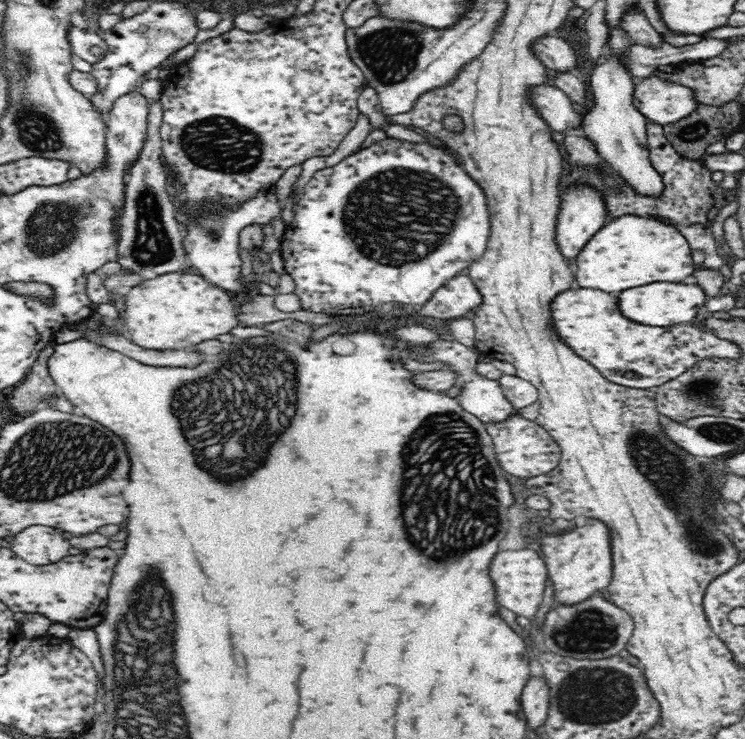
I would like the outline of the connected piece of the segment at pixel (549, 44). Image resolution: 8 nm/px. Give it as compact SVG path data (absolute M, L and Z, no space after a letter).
M556 34L542 36L532 44L532 53L551 73L558 71L576 72L576 54L563 39Z

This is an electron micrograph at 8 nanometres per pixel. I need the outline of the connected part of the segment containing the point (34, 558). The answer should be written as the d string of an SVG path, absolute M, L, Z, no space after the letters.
M35 525L10 538L12 549L25 562L45 566L61 562L71 544L50 526Z

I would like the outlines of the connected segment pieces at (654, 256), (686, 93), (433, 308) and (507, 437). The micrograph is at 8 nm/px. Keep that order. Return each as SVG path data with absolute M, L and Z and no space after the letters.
M626 214L606 224L576 256L576 280L582 288L622 292L650 282L682 282L698 268L692 262L692 249L674 228L656 220Z
M650 75L635 84L634 106L647 118L661 125L678 122L698 108L694 90L665 83L658 75Z
M459 274L414 312L422 319L429 316L442 319L467 317L482 304L482 298L474 281L468 275Z
M519 414L502 422L486 422L486 430L492 437L494 453L504 472L512 476L532 478L549 473L560 462L561 452L557 441L534 421L522 418Z

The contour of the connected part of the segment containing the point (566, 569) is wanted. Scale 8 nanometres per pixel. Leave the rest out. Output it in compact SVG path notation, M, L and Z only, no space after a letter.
M591 519L583 526L568 533L562 532L559 536L549 529L546 536L539 536L544 563L554 586L554 600L557 604L580 604L610 584L613 572L610 534L603 522Z

